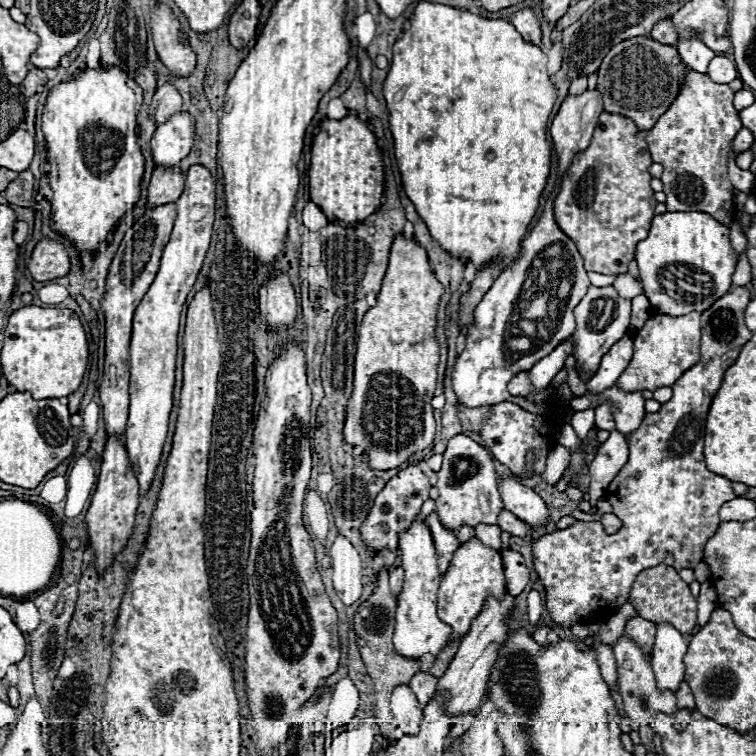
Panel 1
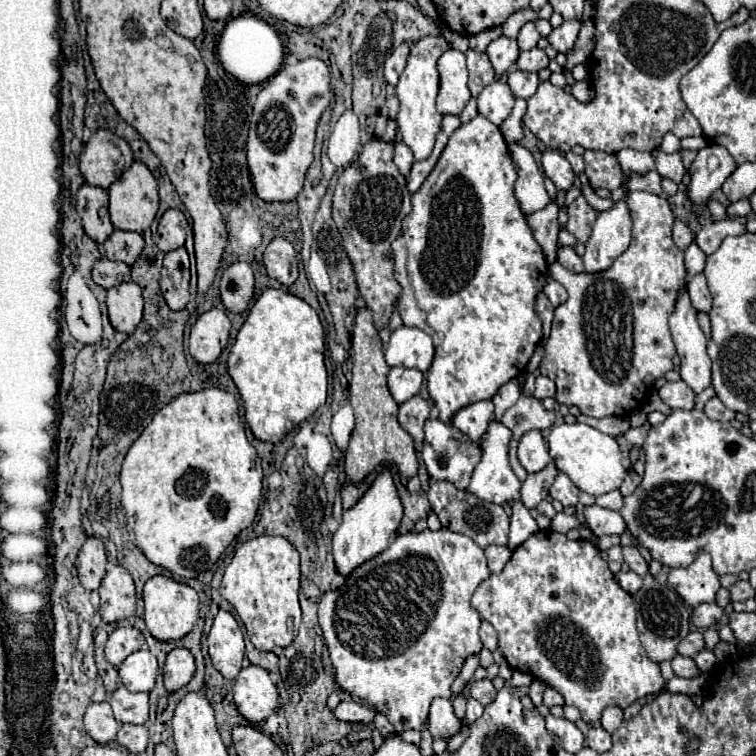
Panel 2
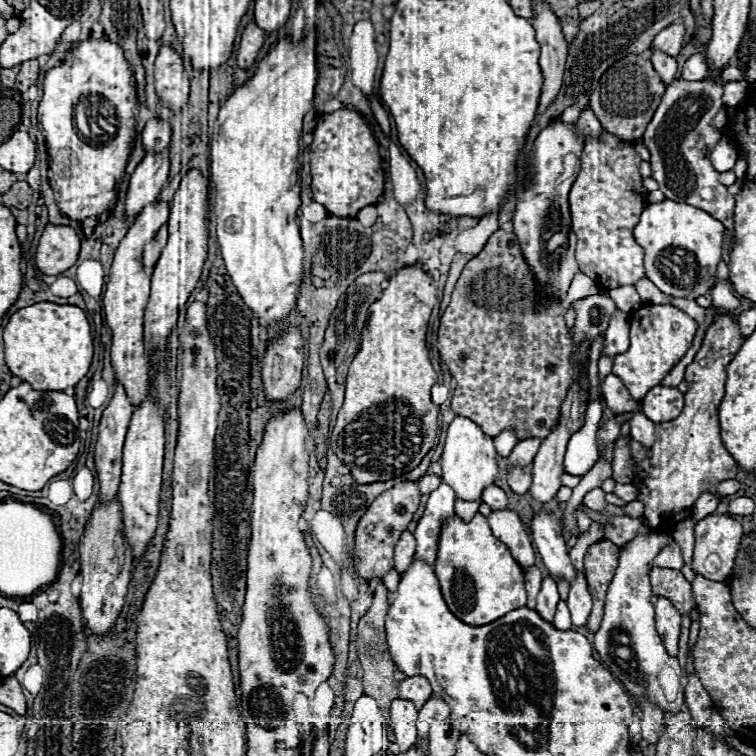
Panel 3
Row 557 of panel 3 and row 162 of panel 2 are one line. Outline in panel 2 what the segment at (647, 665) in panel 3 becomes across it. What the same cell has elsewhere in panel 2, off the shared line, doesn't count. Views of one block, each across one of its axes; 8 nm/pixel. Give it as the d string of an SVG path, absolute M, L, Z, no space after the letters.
M624 148L616 154L620 166L622 166L622 172L628 174L628 172L648 172L648 170L654 170L654 164L656 164L656 158L652 152L640 152L640 150L632 150L632 148Z

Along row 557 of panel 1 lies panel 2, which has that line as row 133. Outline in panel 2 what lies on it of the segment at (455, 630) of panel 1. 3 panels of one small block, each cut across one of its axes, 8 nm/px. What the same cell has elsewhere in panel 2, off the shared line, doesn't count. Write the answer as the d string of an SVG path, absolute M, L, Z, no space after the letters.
M478 114L474 120L462 124L448 140L442 156L438 158L434 170L430 172L430 176L426 178L426 182L420 186L418 192L412 194L412 212L402 220L402 232L400 232L400 240L406 246L408 252L408 260L406 260L406 270L400 274L398 272L398 264L396 264L396 280L402 286L402 294L398 298L398 312L402 316L402 322L406 326L416 326L420 330L424 330L426 334L432 336L434 340L434 362L428 370L426 382L428 382L428 394L430 400L434 402L434 406L440 412L440 420L446 424L452 424L454 414L458 414L458 410L466 408L468 404L480 402L480 400L490 400L494 398L494 394L500 390L502 384L510 382L512 378L516 378L520 372L524 372L530 356L534 354L540 338L542 338L542 322L536 316L534 310L534 302L536 302L536 294L542 292L546 278L548 278L548 264L546 258L542 254L540 244L534 240L532 230L526 224L526 216L520 210L520 204L514 196L514 180L516 180L516 172L512 166L512 158L508 152L508 146L498 130L498 126L494 126L490 120L486 120L482 114Z

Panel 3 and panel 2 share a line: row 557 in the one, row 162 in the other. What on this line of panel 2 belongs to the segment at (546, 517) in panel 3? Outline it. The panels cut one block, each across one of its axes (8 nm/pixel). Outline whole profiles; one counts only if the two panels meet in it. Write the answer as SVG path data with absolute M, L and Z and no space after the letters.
M558 150L542 152L542 168L544 168L544 174L554 182L558 190L568 190L574 184L572 166Z

